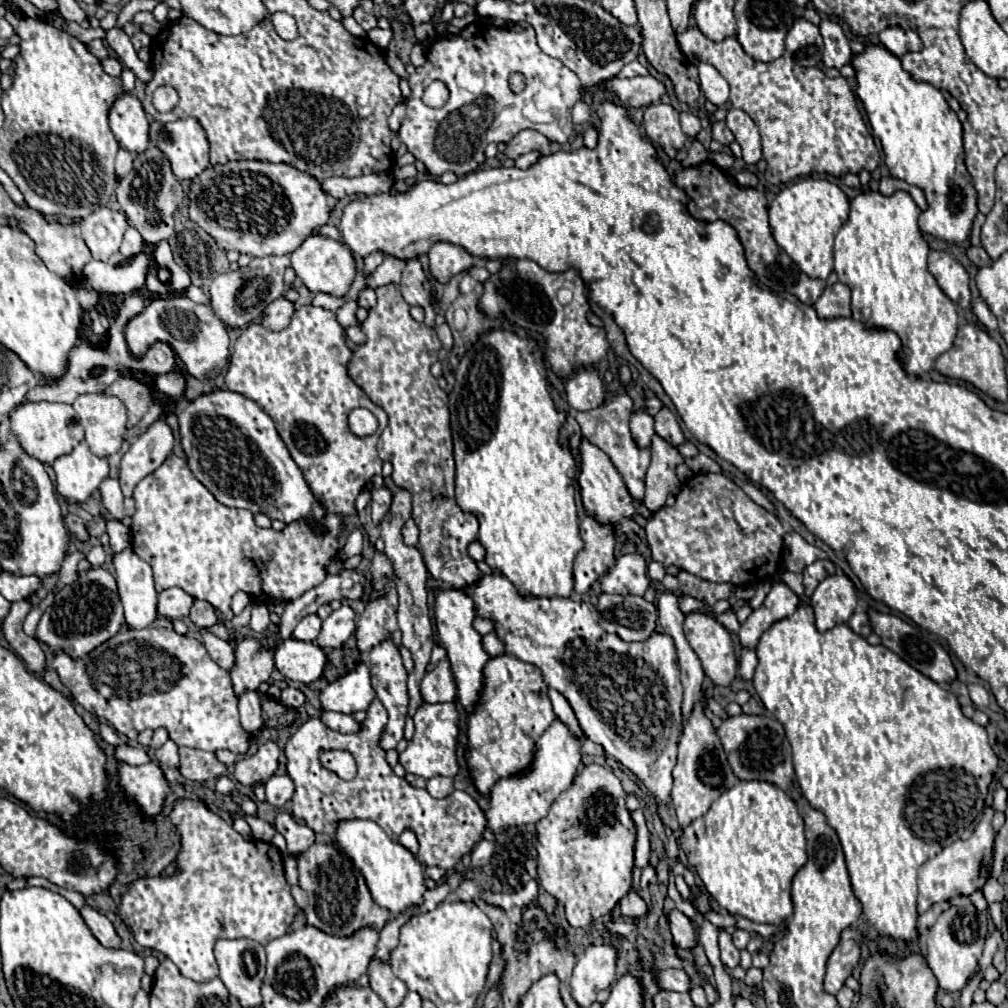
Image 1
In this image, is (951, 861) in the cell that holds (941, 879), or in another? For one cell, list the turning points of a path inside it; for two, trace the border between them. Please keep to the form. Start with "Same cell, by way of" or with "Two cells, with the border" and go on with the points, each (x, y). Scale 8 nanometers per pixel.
Same cell, by way of (948, 871)

